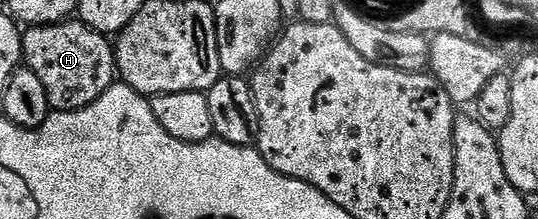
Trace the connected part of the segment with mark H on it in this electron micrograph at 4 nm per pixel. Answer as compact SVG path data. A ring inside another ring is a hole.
M65 21L51 23L45 27L29 26L23 32L22 38L24 40L23 62L38 77L38 81L42 81L52 111L77 111L88 107L94 101L98 101L98 97L102 97L102 93L106 93L106 89L110 89L113 83L117 82L116 53L109 36L87 27L85 23Z

